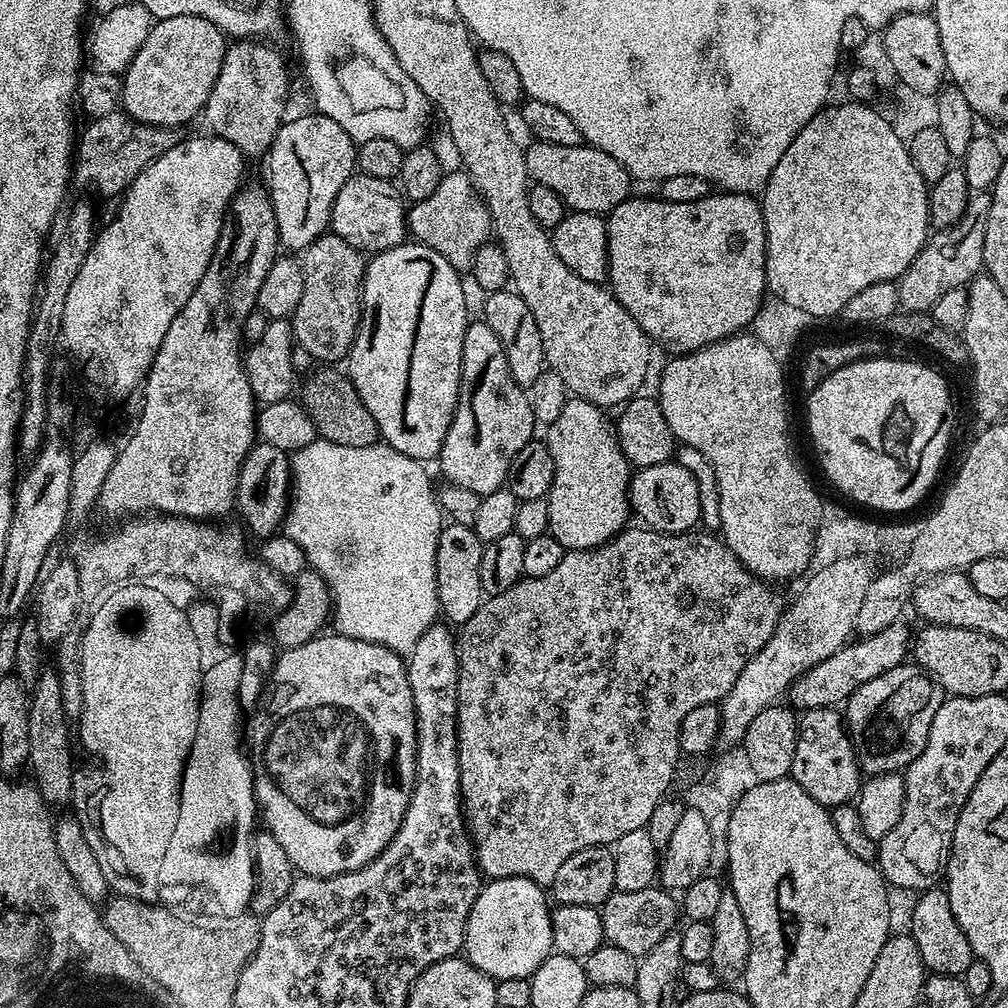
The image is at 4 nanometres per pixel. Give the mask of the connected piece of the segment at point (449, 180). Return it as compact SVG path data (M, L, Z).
M463 170L445 174L440 179L438 190L434 190L430 198L415 201L407 213L411 239L438 250L438 254L442 254L442 258L446 258L446 262L450 262L450 266L454 266L461 274L471 269L474 254L481 246L489 243L493 235L488 208L472 179Z

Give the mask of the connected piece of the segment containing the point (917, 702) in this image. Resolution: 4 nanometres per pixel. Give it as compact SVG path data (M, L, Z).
M915 662L894 666L894 670L886 670L886 674L878 674L878 678L870 678L870 682L858 686L854 694L848 697L842 715L861 769L865 773L875 774L900 772L907 768L910 762L914 762L914 758L918 758L918 754L922 754L930 734L930 722L934 722L934 714L938 714L938 706L942 706L945 699L944 689Z

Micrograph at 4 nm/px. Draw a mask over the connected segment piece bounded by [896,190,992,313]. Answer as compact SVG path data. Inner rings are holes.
M973 191L971 195L969 195L968 205L962 214L962 218L958 218L958 222L954 222L954 226L941 228L933 231L931 235L929 235L928 240L924 243L923 250L916 255L914 262L910 262L910 266L896 284L896 293L900 299L900 308L903 309L905 313L928 312L934 306L934 302L938 302L938 298L942 298L942 294L946 294L946 290L965 287L969 282L975 280L977 276L981 275L982 269L984 268L986 222L990 214L991 201L991 191Z

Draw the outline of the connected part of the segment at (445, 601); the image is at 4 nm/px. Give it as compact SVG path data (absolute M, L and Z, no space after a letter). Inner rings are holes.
M451 522L441 527L436 547L436 589L440 612L449 625L463 626L486 599L482 590L482 577L478 575L478 569L482 567L484 545L485 541L478 538L472 527Z

